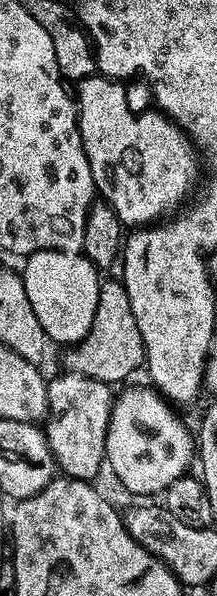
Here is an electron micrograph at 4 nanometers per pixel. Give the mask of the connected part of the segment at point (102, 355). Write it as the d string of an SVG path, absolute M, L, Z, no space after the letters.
M106 280L102 284L99 311L87 339L66 353L69 354L65 357L64 368L68 372L81 373L87 379L99 379L99 383L114 387L145 365L145 344L139 335L139 325L135 323L135 313L131 311L131 299L120 280Z

